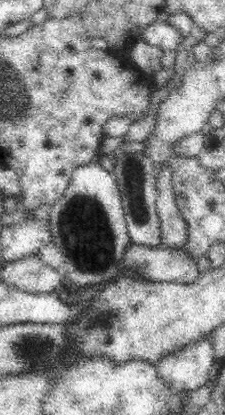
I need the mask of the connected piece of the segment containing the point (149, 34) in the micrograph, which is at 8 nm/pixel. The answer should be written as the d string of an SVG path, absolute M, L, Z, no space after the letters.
M164 18L152 23L148 29L142 31L140 39L147 44L157 47L162 53L178 53L184 47L187 35L170 25Z

